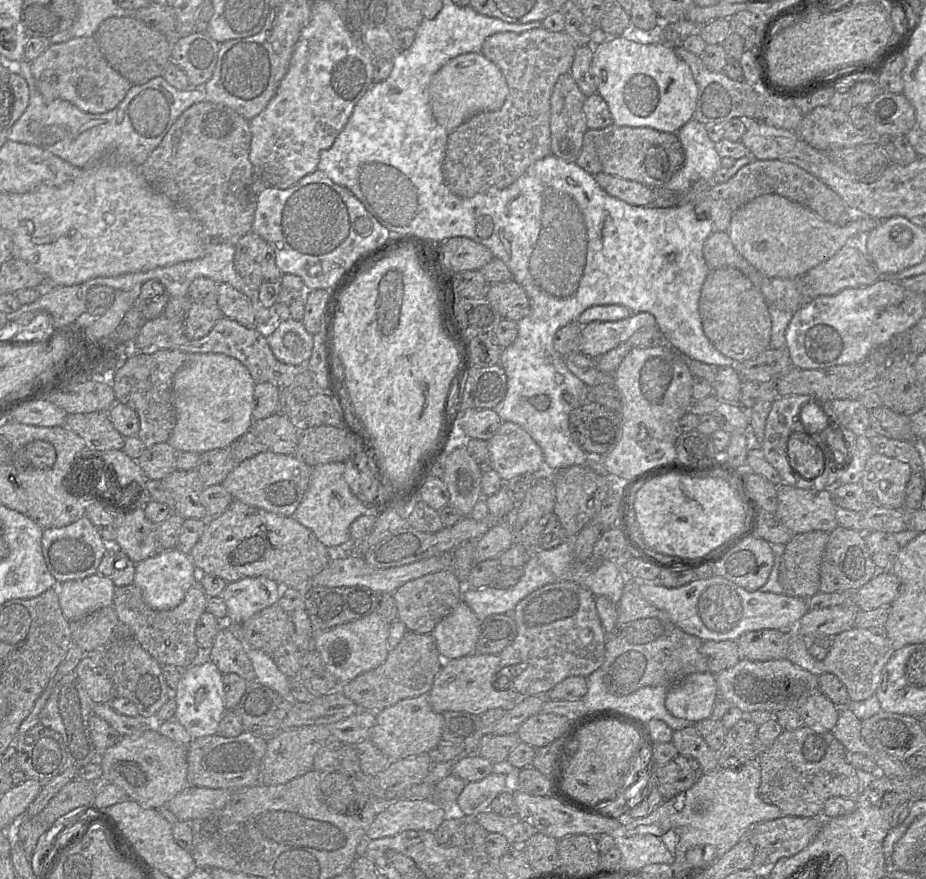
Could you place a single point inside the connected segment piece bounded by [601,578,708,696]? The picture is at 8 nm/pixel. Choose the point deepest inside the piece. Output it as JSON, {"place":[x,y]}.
{"place":[646,648]}

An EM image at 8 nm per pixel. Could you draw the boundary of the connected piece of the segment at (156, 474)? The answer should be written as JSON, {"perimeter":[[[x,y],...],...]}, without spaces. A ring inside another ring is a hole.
{"perimeter":[[[158,443],[147,448],[136,461],[147,479],[162,480],[176,470],[177,453],[168,443]]]}

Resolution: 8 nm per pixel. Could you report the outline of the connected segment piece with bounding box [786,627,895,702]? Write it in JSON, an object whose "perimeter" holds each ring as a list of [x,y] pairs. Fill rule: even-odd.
{"perimeter":[[[853,627],[835,635],[827,656],[823,660],[817,660],[808,653],[805,641],[796,630],[789,630],[790,645],[786,659],[816,676],[826,672],[834,674],[847,688],[849,700],[855,702],[866,700],[875,694],[882,670],[895,651],[883,632]]]}

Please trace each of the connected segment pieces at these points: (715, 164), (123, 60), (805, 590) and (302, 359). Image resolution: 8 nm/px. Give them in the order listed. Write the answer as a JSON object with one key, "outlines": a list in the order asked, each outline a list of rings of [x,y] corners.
{"outlines":[[[[691,119],[676,134],[685,152],[685,163],[664,187],[683,195],[701,178],[712,182],[721,167],[721,157],[707,134],[706,126],[697,120]]],[[[111,17],[104,20],[94,38],[109,65],[132,85],[142,85],[161,76],[171,62],[169,37],[133,17]]],[[[823,531],[793,534],[785,544],[778,573],[784,594],[805,599],[819,592],[820,565],[828,534]]],[[[289,318],[275,321],[267,329],[267,343],[280,361],[288,365],[305,365],[312,354],[314,335],[310,334],[302,321]]]]}

